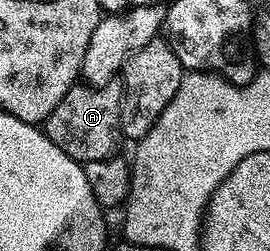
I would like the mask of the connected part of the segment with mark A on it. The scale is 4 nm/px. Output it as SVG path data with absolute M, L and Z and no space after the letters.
M115 78L104 86L93 88L90 84L79 82L60 98L60 106L52 110L47 118L44 131L47 138L56 142L64 154L73 160L109 160L115 155L118 140L122 136L120 126L120 106L122 105L122 82Z

